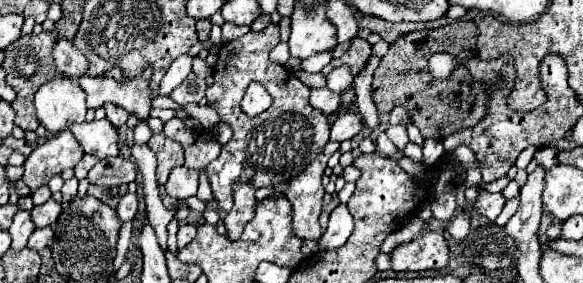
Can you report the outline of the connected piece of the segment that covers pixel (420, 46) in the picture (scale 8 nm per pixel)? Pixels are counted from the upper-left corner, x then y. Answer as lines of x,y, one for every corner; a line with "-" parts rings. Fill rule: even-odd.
458,19
446,27
406,33
394,41
388,53
380,59
372,79
372,97
378,111
390,113
394,105
404,105
412,117
412,123
426,139
444,139
452,133
478,125
488,113
488,95
474,89
474,79
464,65
464,61
476,57
478,53
476,37
476,23
-
434,53
450,53
462,61
462,65
458,65
448,79
432,79
428,71
428,59

